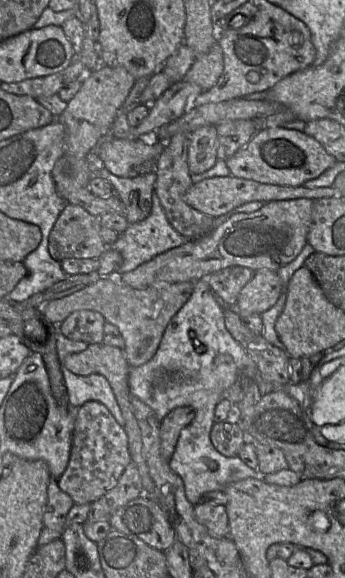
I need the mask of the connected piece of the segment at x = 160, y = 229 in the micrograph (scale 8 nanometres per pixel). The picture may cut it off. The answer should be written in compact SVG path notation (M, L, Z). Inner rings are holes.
M154 191L150 214L142 221L129 224L125 232L109 247L121 253L121 272L126 272L188 240L171 226Z

